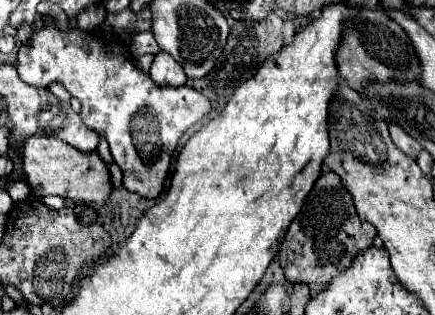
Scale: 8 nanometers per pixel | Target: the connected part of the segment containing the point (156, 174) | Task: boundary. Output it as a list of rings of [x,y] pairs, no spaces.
[[[46,19],[46,25],[34,31],[30,47],[24,47],[24,45],[20,47],[16,69],[18,69],[20,79],[34,87],[48,87],[50,83],[60,81],[66,87],[66,91],[82,103],[80,117],[86,123],[86,127],[94,129],[96,133],[106,137],[106,141],[110,143],[112,159],[124,173],[122,185],[144,199],[156,199],[164,189],[170,159],[182,133],[188,127],[202,121],[210,113],[212,107],[210,107],[210,101],[202,93],[194,91],[192,87],[156,85],[148,73],[142,73],[134,67],[130,57],[120,55],[120,49],[124,47],[128,45],[124,45],[120,39],[100,39],[80,29],[70,29],[68,33],[62,33],[54,27],[52,19]]]

